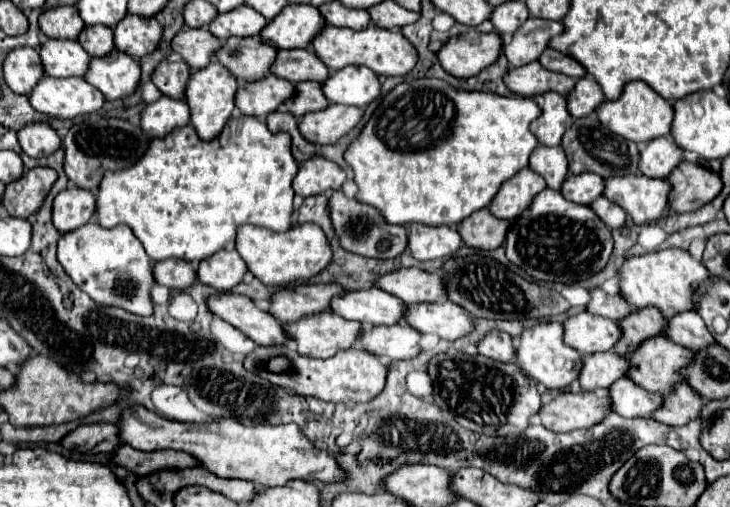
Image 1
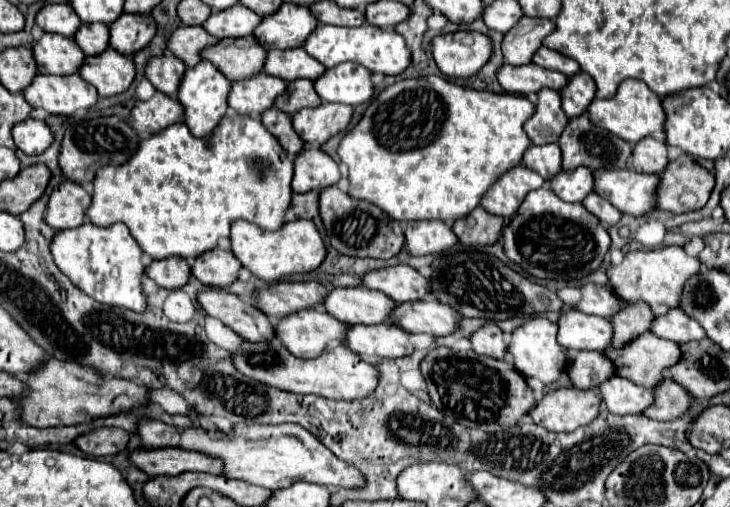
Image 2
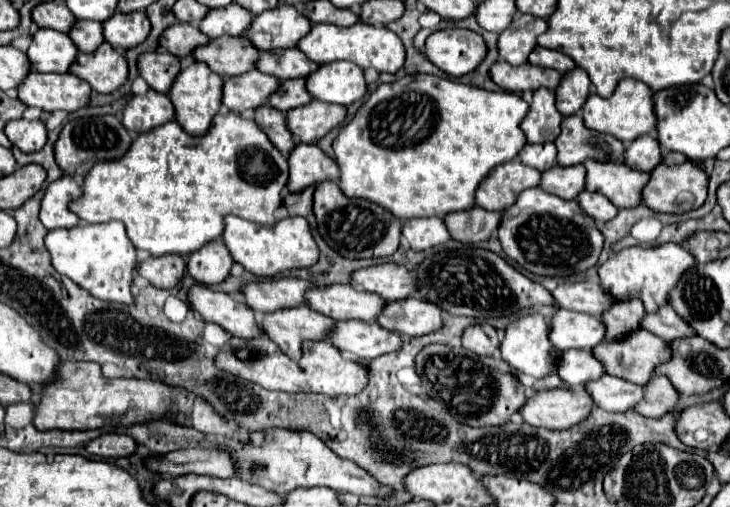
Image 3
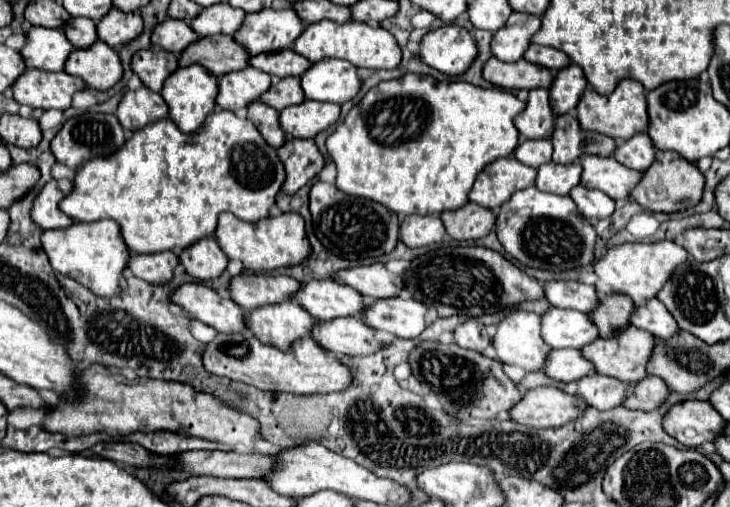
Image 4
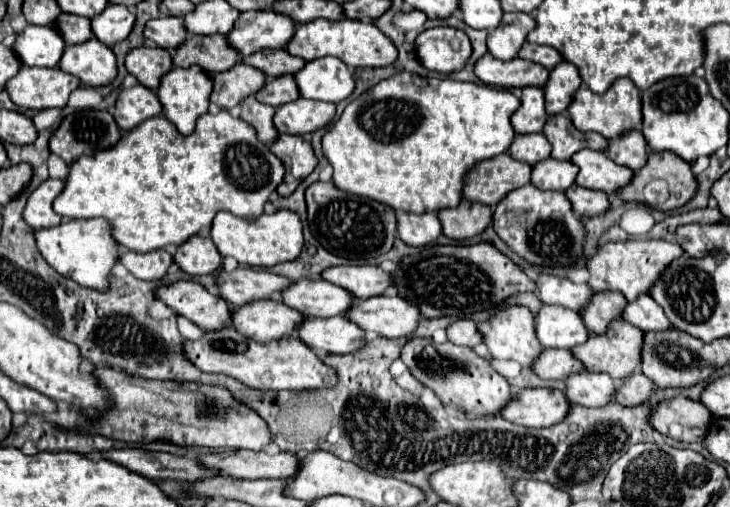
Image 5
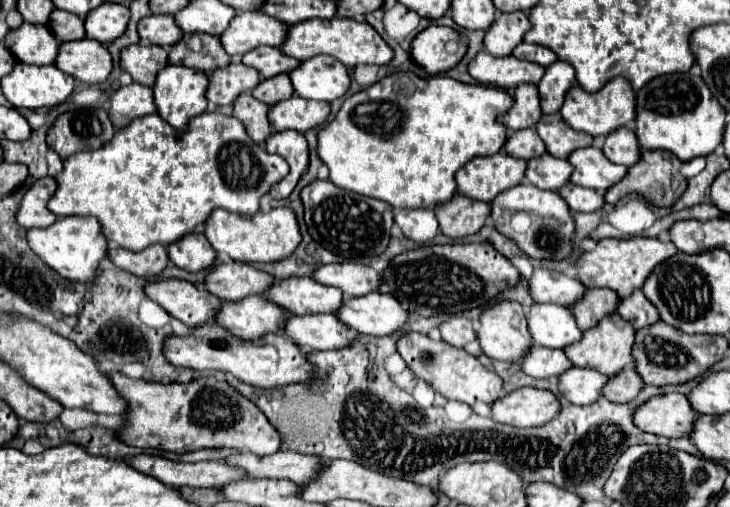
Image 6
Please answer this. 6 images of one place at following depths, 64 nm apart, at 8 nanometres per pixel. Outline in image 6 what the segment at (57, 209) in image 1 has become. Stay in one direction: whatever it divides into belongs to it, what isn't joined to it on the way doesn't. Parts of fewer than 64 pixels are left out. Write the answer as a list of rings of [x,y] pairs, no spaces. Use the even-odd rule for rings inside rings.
[[[46,176],[32,184],[32,188],[26,192],[20,210],[16,214],[18,224],[24,228],[46,228],[56,222],[56,216],[48,210],[48,200],[56,192],[56,180],[52,176]]]

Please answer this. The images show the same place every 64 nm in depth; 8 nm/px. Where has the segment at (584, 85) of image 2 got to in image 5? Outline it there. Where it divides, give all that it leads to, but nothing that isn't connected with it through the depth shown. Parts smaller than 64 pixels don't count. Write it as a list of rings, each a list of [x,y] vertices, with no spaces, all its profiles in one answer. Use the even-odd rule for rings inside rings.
[[[570,62],[558,64],[550,72],[550,78],[544,86],[544,98],[546,98],[548,114],[566,112],[580,86],[582,86],[582,78],[580,78],[578,68]]]

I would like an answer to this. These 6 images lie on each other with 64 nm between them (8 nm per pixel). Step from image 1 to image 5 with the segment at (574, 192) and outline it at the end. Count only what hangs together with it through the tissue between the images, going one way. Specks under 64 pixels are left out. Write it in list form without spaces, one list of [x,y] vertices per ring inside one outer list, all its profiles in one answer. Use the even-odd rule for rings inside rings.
[[[546,158],[532,166],[532,184],[540,190],[566,192],[578,176],[578,166],[572,162],[558,162],[554,158]]]

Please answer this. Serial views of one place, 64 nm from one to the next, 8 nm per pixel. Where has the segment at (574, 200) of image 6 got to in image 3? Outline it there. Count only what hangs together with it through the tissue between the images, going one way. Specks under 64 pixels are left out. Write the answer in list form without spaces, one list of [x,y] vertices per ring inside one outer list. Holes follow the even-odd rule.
[[[584,190],[580,196],[578,196],[578,204],[582,206],[582,210],[586,214],[590,214],[592,218],[596,218],[596,224],[602,226],[606,224],[608,220],[612,220],[616,214],[618,214],[618,208],[604,196],[604,194],[598,194],[598,192],[588,192]]]

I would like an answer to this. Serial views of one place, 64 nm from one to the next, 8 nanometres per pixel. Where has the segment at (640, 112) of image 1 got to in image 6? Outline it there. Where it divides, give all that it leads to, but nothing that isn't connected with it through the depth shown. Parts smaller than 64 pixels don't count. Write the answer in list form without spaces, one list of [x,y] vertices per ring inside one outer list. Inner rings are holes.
[[[612,78],[600,92],[594,94],[586,92],[580,86],[574,86],[572,90],[568,90],[566,102],[560,112],[574,130],[588,132],[596,138],[606,138],[610,132],[636,120],[636,94],[626,78]]]

